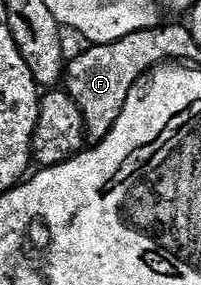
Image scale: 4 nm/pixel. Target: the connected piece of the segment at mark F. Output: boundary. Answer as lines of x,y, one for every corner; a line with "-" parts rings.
138,43
104,44
91,46
83,55
78,55
69,60
64,72
64,87
76,101
80,113
84,117
87,128
91,132
99,131
99,136
105,137
112,133
116,121
120,121
124,105
130,96
134,84
134,71
138,71

